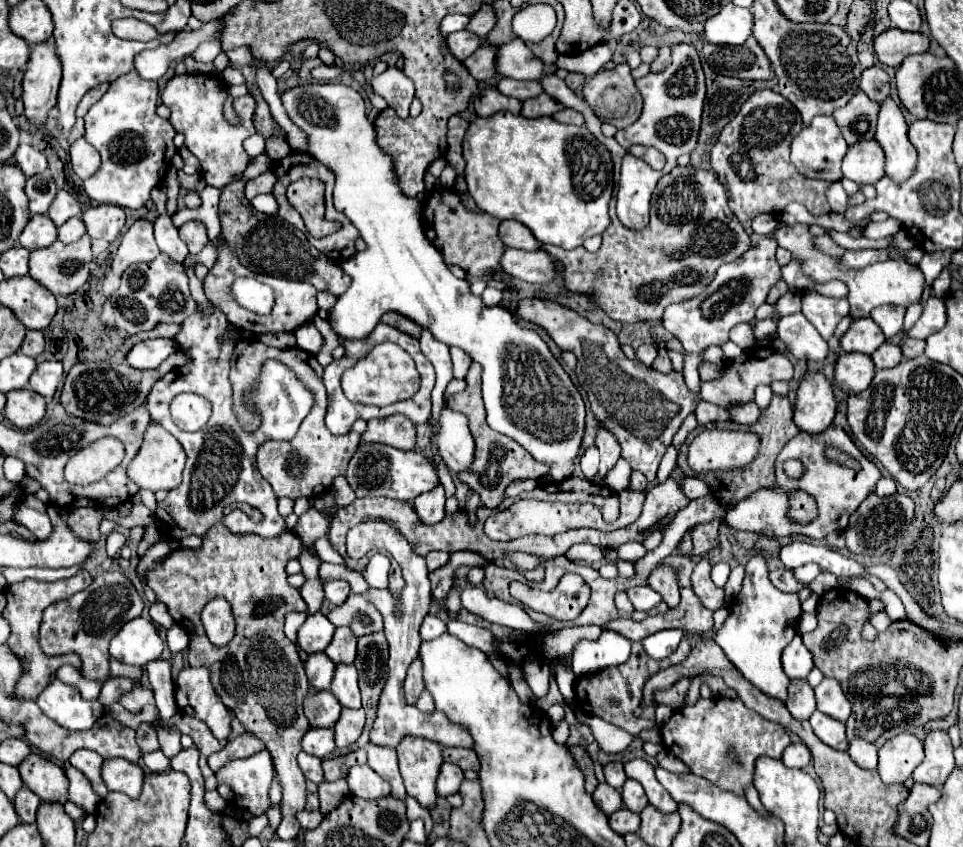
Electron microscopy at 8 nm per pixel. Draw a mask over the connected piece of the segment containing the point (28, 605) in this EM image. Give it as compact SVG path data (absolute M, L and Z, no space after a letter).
M80 570L76 576L68 578L68 580L56 580L56 582L38 582L38 580L24 580L24 582L16 582L10 584L4 590L4 596L8 600L6 608L4 608L4 618L8 620L12 632L10 632L10 640L8 646L14 654L18 654L24 662L24 676L18 682L18 694L24 698L36 698L50 682L50 676L62 666L62 664L72 664L76 668L80 668L80 658L76 654L62 654L62 656L46 656L40 650L40 640L38 640L38 626L42 620L42 610L46 606L50 606L50 602L58 602L64 600L80 590L84 590L86 586L92 584L92 576L86 570Z

